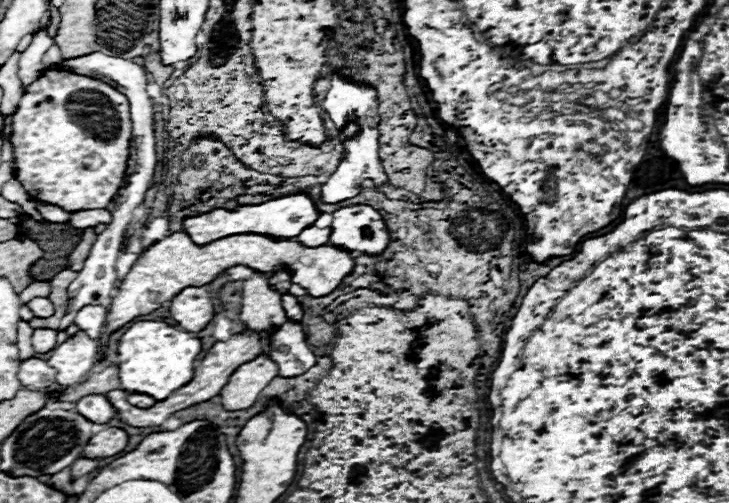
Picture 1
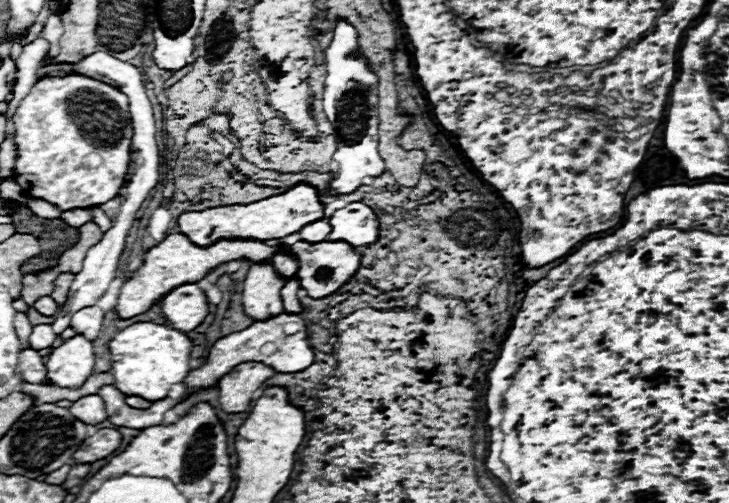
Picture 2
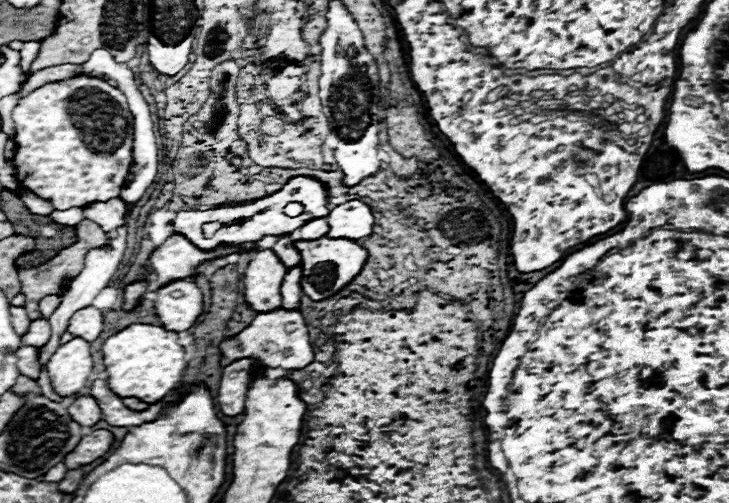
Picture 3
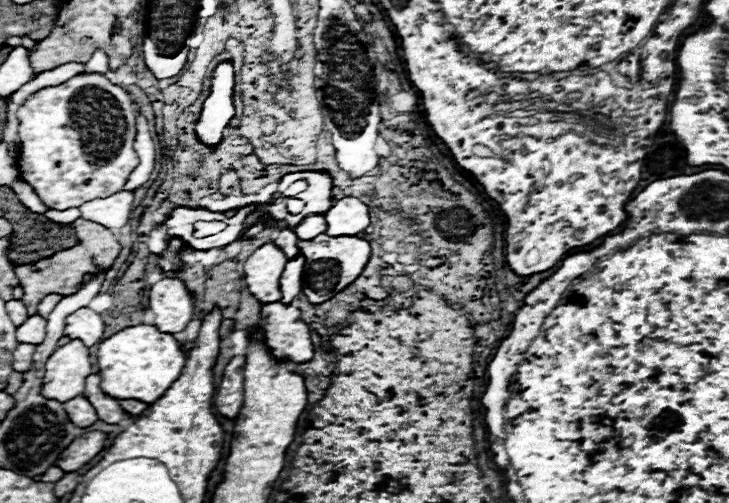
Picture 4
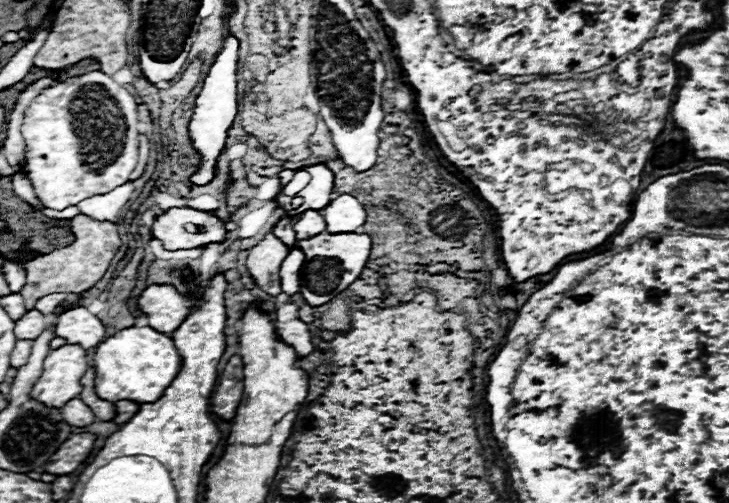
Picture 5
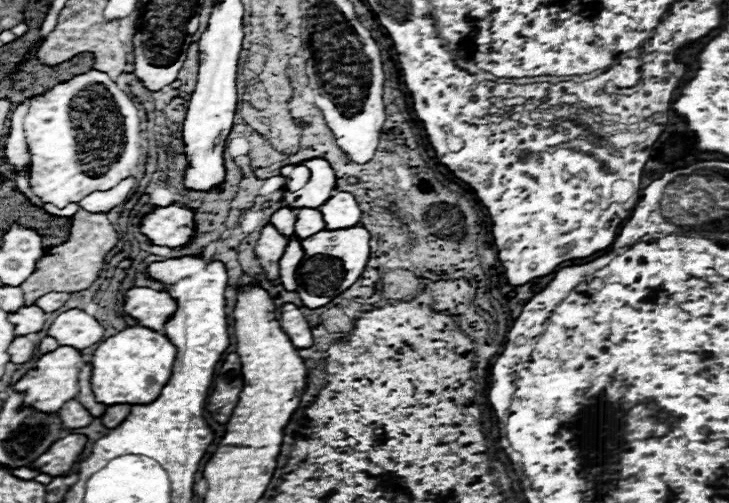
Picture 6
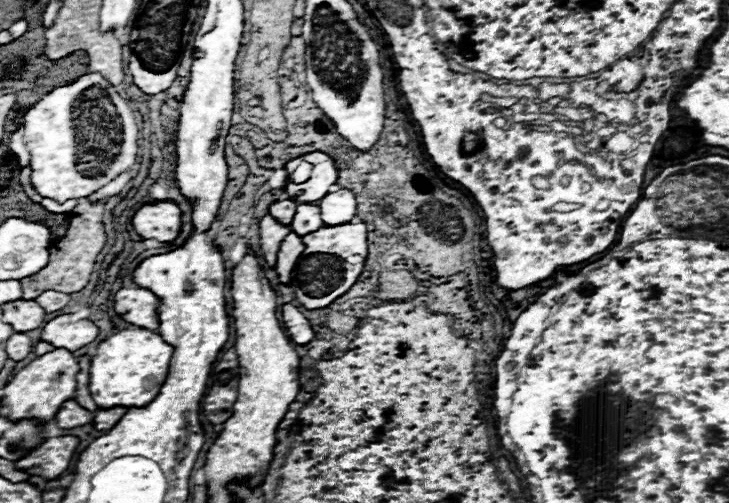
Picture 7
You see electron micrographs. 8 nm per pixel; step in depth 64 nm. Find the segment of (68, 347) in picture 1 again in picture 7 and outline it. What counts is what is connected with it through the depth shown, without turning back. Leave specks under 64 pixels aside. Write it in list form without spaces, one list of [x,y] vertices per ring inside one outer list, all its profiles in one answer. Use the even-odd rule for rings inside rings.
[[[56,348],[44,356],[38,356],[32,360],[26,368],[22,368],[12,382],[8,382],[2,392],[2,406],[6,406],[6,412],[12,416],[12,420],[22,420],[22,418],[40,418],[40,420],[52,420],[60,406],[66,400],[74,398],[76,392],[76,374],[78,374],[78,358],[66,350],[66,348]]]

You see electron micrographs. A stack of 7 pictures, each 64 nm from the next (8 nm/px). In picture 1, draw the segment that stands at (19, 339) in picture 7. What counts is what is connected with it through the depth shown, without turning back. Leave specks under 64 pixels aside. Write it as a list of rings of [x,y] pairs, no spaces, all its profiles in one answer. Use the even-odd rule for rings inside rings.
[[[30,358],[30,360],[22,362],[18,368],[18,380],[22,382],[22,386],[32,388],[32,390],[48,388],[56,382],[52,368],[40,358]]]

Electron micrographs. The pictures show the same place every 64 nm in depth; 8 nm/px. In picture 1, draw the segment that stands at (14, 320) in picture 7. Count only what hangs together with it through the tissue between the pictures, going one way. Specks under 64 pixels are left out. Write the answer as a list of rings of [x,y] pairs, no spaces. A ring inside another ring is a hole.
[[[38,328],[32,334],[32,346],[36,354],[46,354],[56,348],[56,330],[44,330]]]

